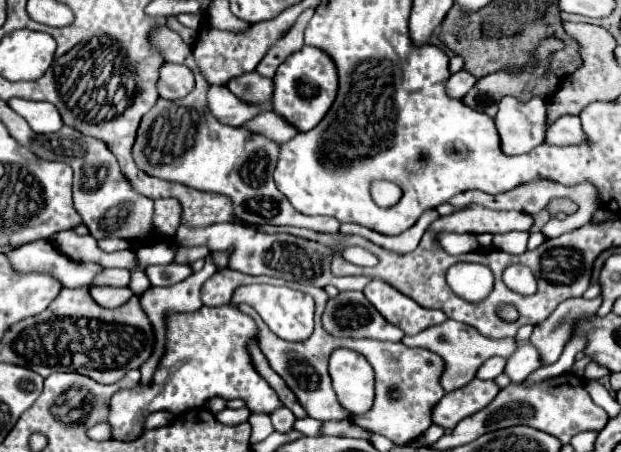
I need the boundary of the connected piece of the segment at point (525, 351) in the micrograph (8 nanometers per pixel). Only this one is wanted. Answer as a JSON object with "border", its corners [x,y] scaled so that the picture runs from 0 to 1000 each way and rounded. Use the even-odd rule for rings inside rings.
{"border":[[[845,719],[845,723],[839,723],[833,732],[833,741],[829,741],[833,777],[816,794],[813,825],[829,847],[845,843],[858,821],[865,821],[871,812],[871,785],[868,785],[868,777],[852,754],[855,732],[858,732],[858,719]]]}

